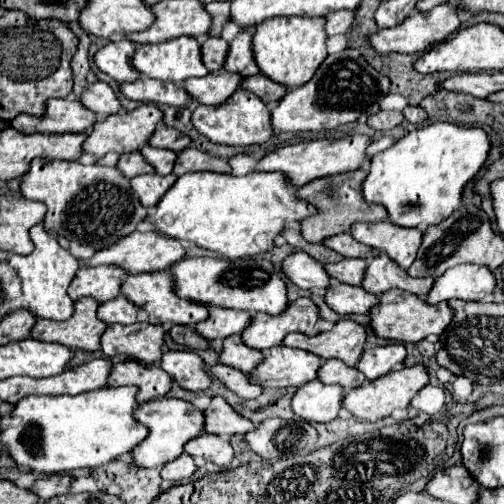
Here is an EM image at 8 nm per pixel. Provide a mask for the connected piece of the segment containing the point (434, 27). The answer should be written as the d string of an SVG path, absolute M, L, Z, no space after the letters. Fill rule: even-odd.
M448 2L448 4L436 6L436 8L430 10L430 12L414 12L414 14L410 14L402 24L392 26L392 28L382 28L382 30L370 34L370 36L368 36L368 44L370 44L380 56L390 54L390 52L396 52L396 54L416 54L416 52L424 52L428 46L446 40L446 38L460 26L458 14L460 14L460 10L458 10L456 2Z

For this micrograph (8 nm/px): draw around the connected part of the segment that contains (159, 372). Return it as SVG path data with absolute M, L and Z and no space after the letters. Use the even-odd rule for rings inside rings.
M134 360L118 362L112 366L108 376L110 388L118 386L136 386L136 402L144 404L168 394L172 386L172 378L158 364L136 364Z

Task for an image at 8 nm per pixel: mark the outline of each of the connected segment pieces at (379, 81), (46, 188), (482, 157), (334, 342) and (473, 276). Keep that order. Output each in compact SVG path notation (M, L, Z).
M346 48L338 54L330 54L312 80L296 90L290 90L272 110L270 124L276 132L320 132L334 130L338 126L356 122L362 114L376 114L378 102L388 94L390 80L368 66L358 50Z
M34 158L28 172L22 176L20 192L28 200L40 200L48 212L44 228L52 236L64 236L72 242L86 244L94 250L106 248L120 238L132 234L146 218L146 210L130 188L130 182L118 168L100 164L82 166L78 162Z
M434 122L412 130L384 152L370 158L370 172L362 184L368 204L382 204L388 220L404 228L440 224L460 204L466 182L486 162L490 140L482 128L464 128L450 122Z
M342 318L328 332L320 332L312 338L300 334L288 334L282 344L288 348L300 348L312 352L322 360L338 358L346 366L354 366L356 360L362 356L364 342L366 342L366 330L360 324Z
M460 264L434 280L434 286L424 296L424 302L438 304L448 302L452 298L482 302L490 298L494 286L496 278L488 268L476 264Z

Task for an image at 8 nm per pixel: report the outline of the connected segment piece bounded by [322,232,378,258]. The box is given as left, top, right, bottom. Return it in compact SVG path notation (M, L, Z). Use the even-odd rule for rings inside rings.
M348 232L330 236L330 238L326 238L322 244L328 246L330 250L342 254L344 258L370 258L370 256L378 256L376 250L372 250L372 248L356 242Z

